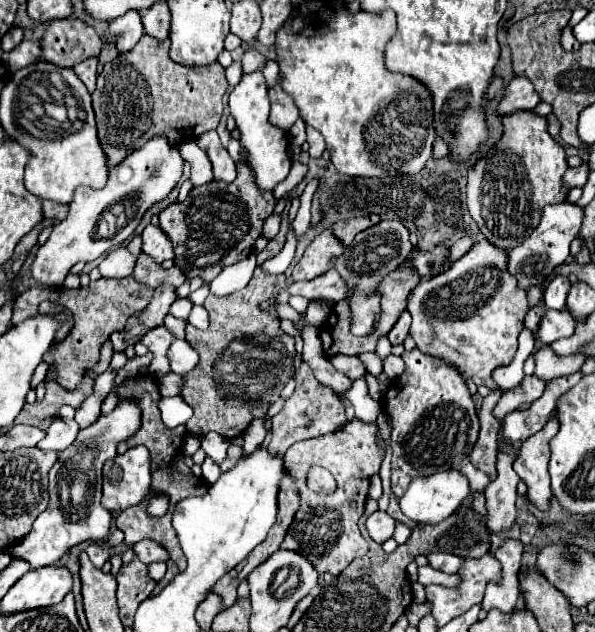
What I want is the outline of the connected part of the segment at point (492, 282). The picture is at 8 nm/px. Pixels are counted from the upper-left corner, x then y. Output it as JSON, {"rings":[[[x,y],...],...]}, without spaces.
{"rings":[[[483,237],[471,247],[467,255],[455,261],[449,271],[435,275],[433,279],[421,281],[407,299],[407,311],[413,317],[411,323],[411,337],[421,347],[425,355],[437,357],[443,363],[455,367],[463,379],[471,379],[477,385],[485,385],[491,391],[499,389],[493,381],[491,373],[501,367],[509,365],[515,351],[517,351],[517,337],[523,329],[523,319],[529,311],[527,295],[523,289],[517,287],[517,281],[507,271],[507,255],[503,249],[487,243]]]}

